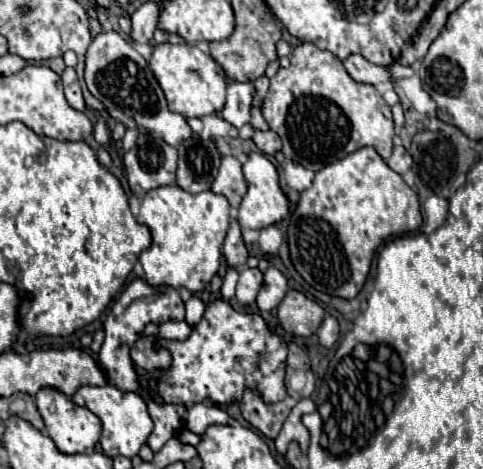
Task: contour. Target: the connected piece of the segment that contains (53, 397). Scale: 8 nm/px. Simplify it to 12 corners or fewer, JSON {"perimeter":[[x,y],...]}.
{"perimeter":[[55,389],[35,403],[61,453],[85,453],[101,421]]}

